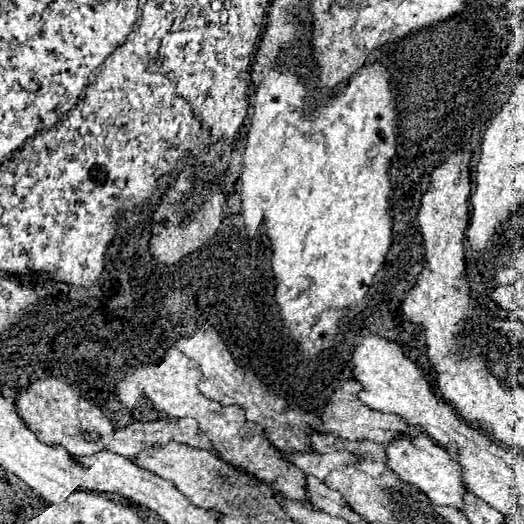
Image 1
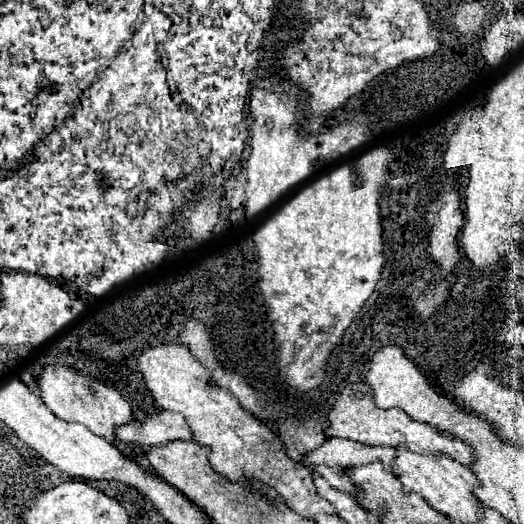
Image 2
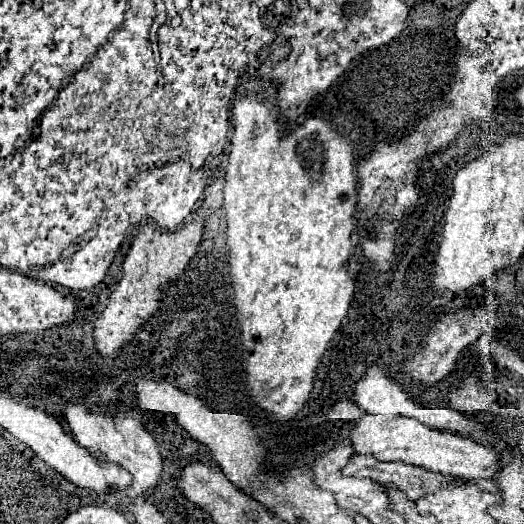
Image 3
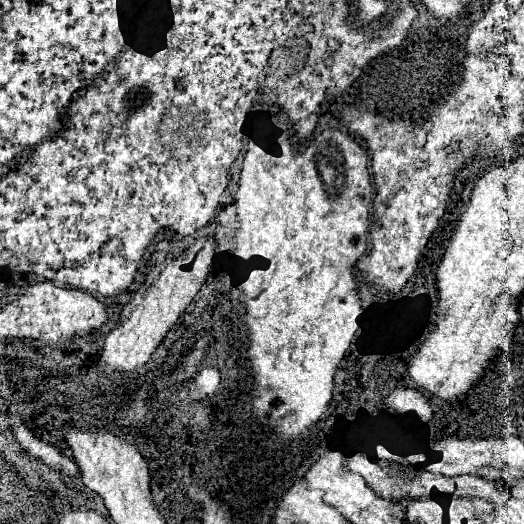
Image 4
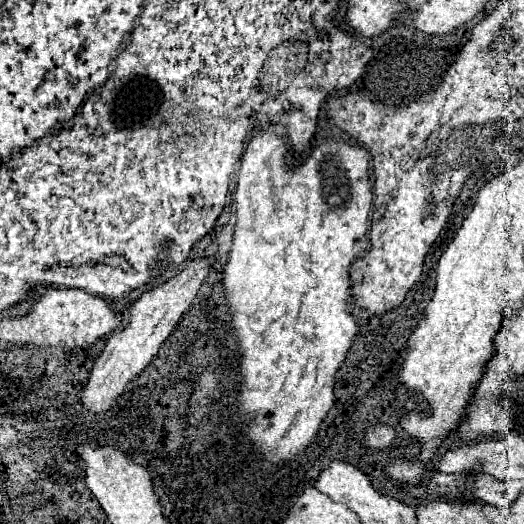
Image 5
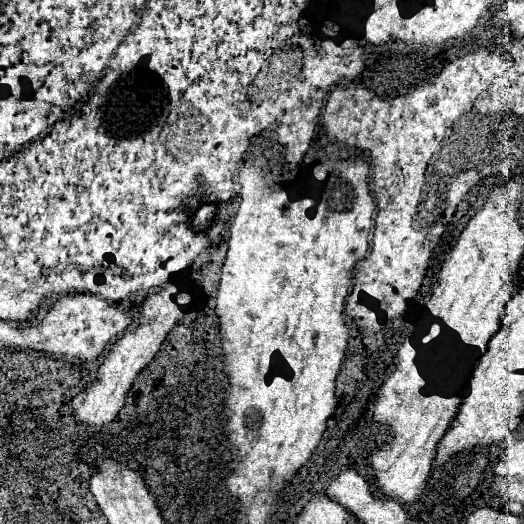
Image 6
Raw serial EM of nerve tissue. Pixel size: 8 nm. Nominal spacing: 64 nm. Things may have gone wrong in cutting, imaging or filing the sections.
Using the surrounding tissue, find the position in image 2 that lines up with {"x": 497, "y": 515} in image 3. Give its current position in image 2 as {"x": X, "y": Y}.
{"x": 488, "y": 505}

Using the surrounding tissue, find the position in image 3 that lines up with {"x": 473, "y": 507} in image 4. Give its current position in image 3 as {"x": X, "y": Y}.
{"x": 490, "y": 508}

